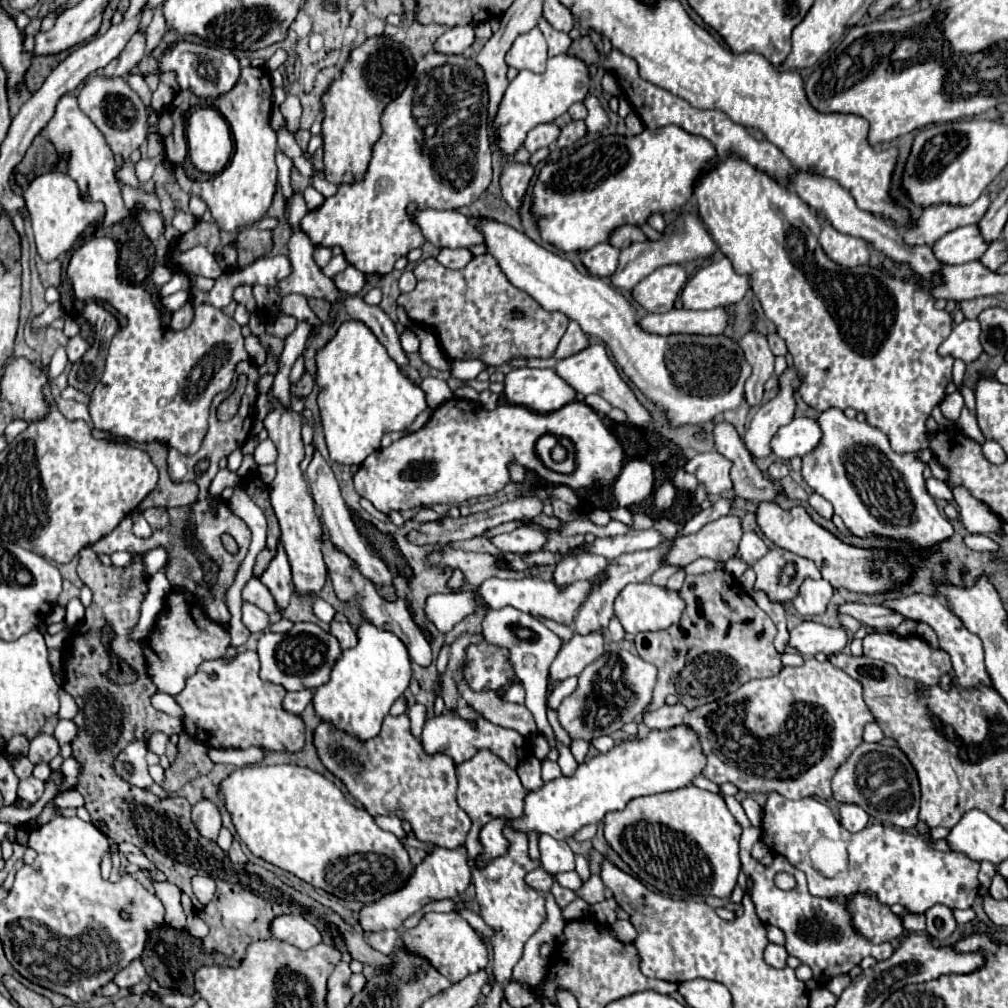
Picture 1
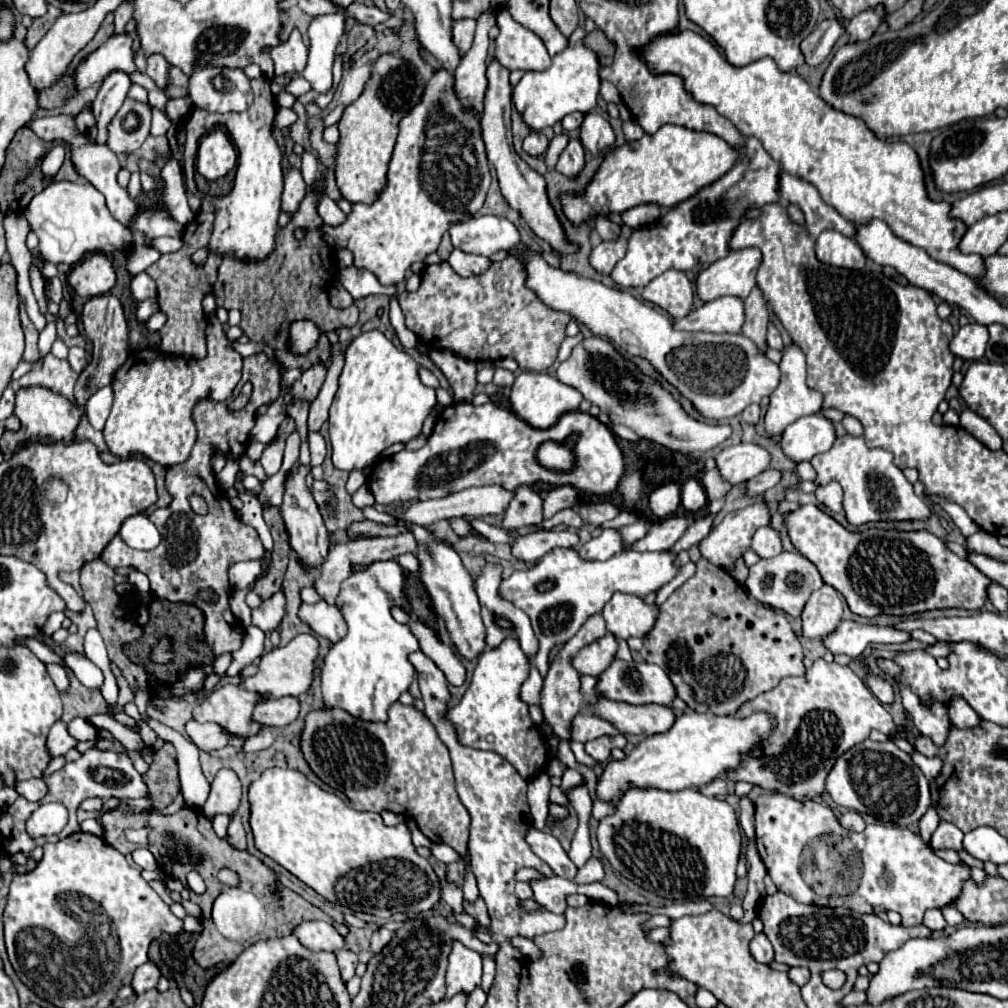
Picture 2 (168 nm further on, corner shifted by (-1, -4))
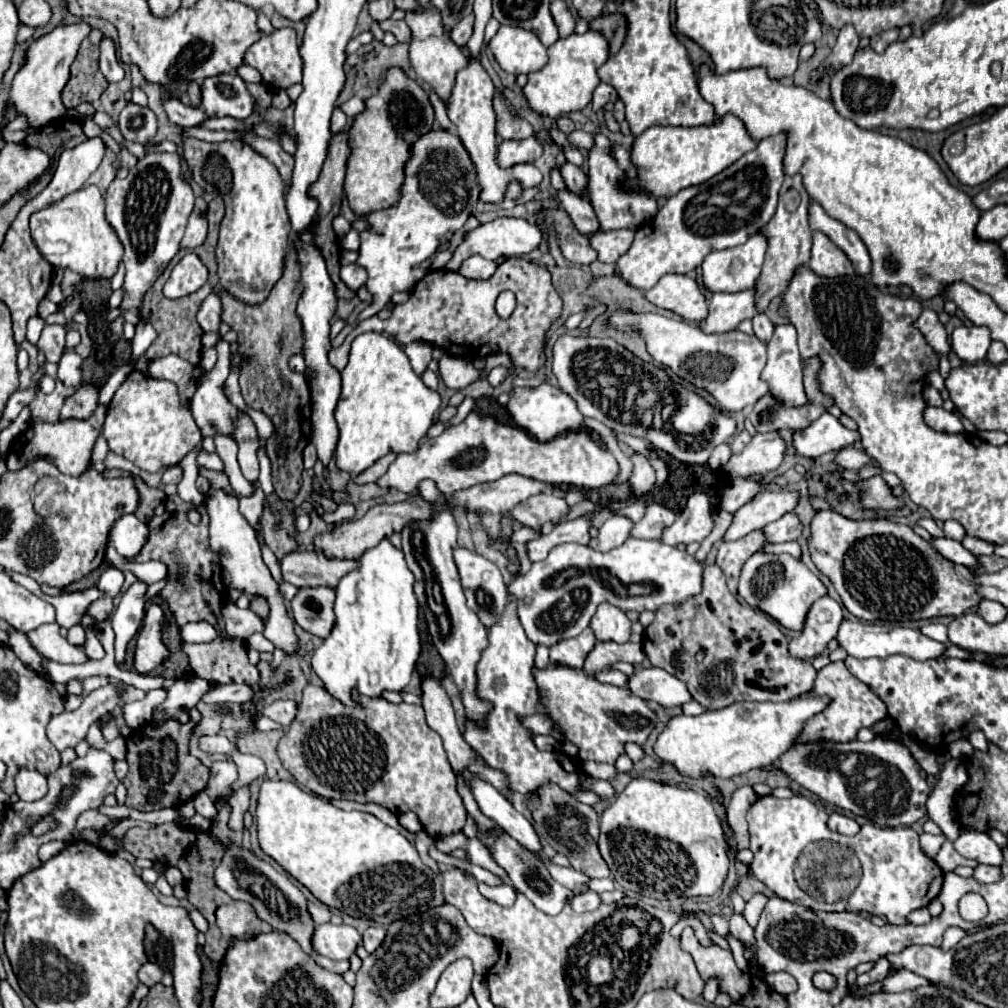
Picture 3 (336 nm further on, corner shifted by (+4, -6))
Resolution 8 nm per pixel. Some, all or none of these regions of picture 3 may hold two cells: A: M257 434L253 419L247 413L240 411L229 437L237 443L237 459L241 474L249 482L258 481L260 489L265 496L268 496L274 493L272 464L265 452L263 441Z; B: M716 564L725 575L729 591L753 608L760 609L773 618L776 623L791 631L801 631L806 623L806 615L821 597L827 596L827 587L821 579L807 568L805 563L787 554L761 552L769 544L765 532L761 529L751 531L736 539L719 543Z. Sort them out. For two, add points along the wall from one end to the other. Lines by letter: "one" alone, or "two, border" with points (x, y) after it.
A: two, border (262, 444), (257, 450), (257, 458), (259, 460), (258, 480)
B: two, border (759, 551), (756, 551), (741, 567), (737, 582), (738, 595)

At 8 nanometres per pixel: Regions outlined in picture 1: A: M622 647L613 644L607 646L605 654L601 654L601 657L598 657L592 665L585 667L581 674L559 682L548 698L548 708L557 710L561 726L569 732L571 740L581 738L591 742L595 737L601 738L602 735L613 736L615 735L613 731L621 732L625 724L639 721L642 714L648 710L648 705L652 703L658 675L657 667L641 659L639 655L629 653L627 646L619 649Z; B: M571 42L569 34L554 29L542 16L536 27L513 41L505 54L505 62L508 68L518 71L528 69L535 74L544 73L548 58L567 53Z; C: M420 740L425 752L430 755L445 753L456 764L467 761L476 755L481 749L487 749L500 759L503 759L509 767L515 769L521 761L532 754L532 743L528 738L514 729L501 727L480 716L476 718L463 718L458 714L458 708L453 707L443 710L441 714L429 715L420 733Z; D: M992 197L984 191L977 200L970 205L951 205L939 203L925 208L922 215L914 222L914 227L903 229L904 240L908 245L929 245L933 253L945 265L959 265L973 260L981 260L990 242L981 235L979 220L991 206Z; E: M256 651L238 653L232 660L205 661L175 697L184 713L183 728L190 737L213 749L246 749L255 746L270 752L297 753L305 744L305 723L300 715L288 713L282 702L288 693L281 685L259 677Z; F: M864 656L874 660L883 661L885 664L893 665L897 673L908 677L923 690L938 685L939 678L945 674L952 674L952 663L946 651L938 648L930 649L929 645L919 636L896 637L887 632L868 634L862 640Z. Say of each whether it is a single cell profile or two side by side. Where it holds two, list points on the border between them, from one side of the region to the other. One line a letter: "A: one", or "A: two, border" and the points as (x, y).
A: two, border (578, 676), (576, 689), (560, 703), (557, 709)
B: two, border (537, 26), (547, 43), (548, 57)
C: one
D: two, border (978, 224), (965, 224), (949, 230), (932, 246)
E: one
F: one

